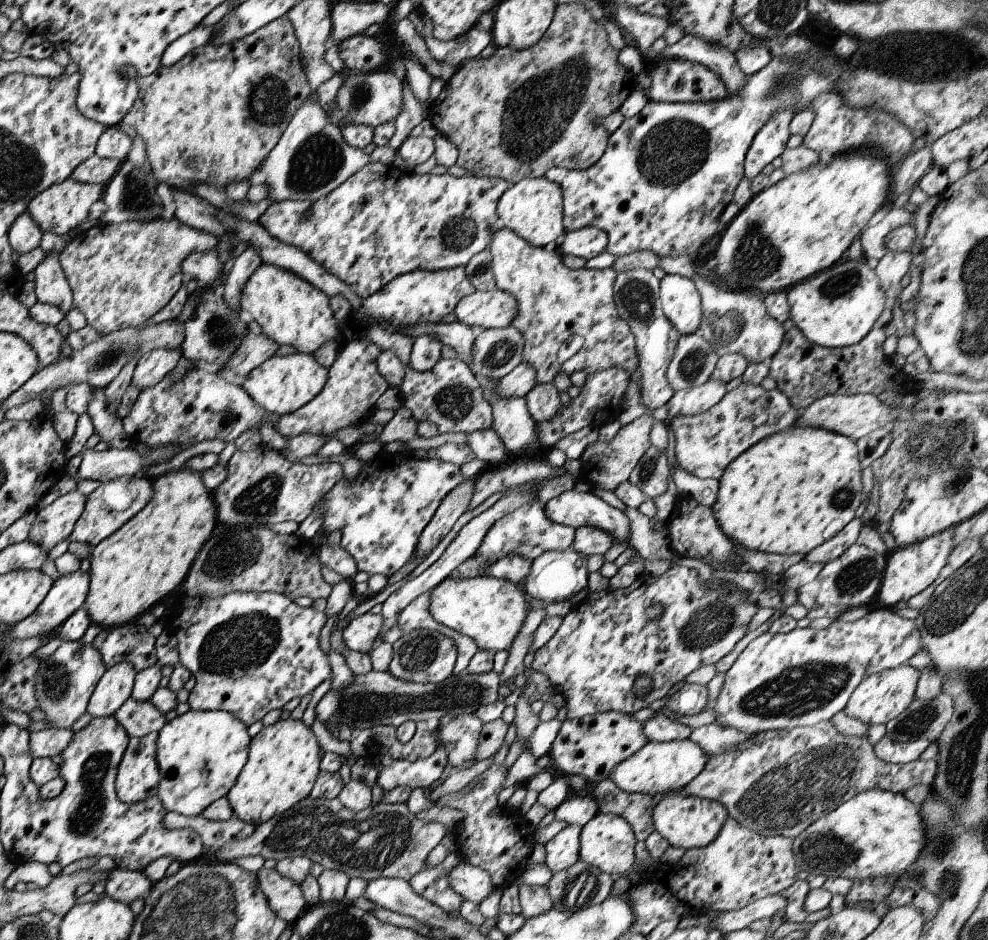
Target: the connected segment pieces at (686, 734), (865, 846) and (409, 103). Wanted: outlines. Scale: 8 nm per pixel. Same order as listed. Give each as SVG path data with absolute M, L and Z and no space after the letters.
M662 708L657 710L650 720L644 721L644 736L648 736L648 741L652 742L686 740L690 738L692 731L690 726L666 717Z
M869 790L856 794L793 838L792 852L799 870L827 878L860 882L877 876L896 877L911 869L926 846L926 824L916 805L903 794Z
M403 81L403 108L394 122L394 134L388 142L389 148L397 151L411 131L423 120L428 118L431 105L418 100L408 82Z

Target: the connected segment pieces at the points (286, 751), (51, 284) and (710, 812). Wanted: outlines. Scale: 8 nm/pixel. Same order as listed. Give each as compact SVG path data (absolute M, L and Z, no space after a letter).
M292 718L279 720L273 725L263 726L262 730L251 738L248 762L225 797L240 820L254 826L264 824L274 816L280 816L282 812L290 810L294 804L298 804L309 796L316 777L321 771L320 763L320 745L312 729L308 728L302 720Z
M60 253L45 254L35 270L34 292L38 302L60 308L66 316L74 305L74 296L58 260Z
M680 791L662 796L662 800L652 810L653 825L658 834L661 834L674 848L706 848L716 840L720 829L730 816L725 806L720 802L696 798L695 796L682 796Z

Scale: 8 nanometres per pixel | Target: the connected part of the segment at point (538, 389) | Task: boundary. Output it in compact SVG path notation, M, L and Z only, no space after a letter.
M554 384L533 386L525 399L529 413L538 423L548 422L564 406L564 398L560 397Z

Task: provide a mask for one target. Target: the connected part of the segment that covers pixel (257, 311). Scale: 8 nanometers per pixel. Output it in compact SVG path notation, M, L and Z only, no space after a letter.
M261 263L244 284L240 308L250 312L264 336L272 338L280 346L294 347L296 353L314 354L318 348L326 346L326 342L336 342L340 336L339 322L332 312L328 296L300 276L278 266Z

